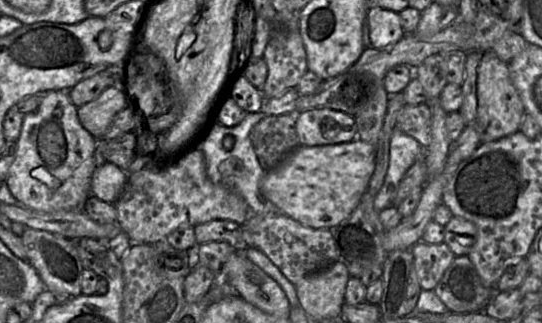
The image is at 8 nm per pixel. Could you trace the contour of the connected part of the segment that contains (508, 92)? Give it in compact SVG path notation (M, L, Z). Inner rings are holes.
M493 51L481 52L477 76L477 120L481 143L491 142L520 130L526 114L523 102L512 83L508 63Z

